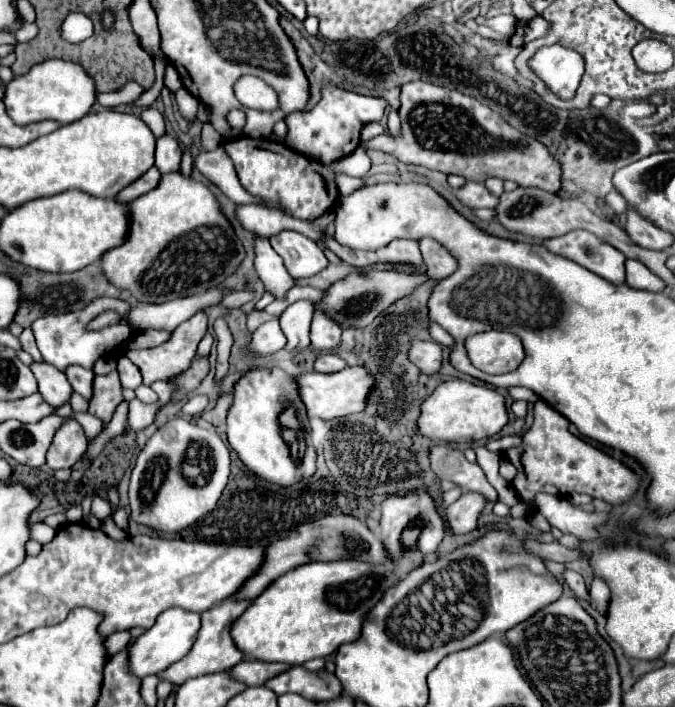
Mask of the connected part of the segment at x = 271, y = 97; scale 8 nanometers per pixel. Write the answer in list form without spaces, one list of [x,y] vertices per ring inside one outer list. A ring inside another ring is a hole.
[[[242,76],[236,84],[234,84],[234,94],[236,98],[254,110],[262,110],[262,112],[272,112],[278,110],[278,96],[272,88],[268,88],[268,84],[260,78],[254,76]]]

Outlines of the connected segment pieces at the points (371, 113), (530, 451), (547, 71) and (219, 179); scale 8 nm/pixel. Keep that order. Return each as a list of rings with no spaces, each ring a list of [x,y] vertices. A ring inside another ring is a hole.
[[[326,86],[322,90],[322,100],[310,111],[290,112],[284,120],[288,124],[288,146],[306,154],[308,158],[320,160],[320,162],[332,162],[348,156],[358,148],[360,142],[360,130],[368,122],[376,122],[384,116],[386,100],[372,98],[372,96],[360,96],[354,92],[346,92],[342,88]]]
[[[538,400],[534,404],[534,424],[522,434],[522,446],[511,448],[505,454],[517,468],[512,486],[526,504],[532,504],[532,498],[538,490],[554,492],[560,496],[582,492],[608,504],[626,502],[636,494],[640,486],[640,476],[614,456],[596,447],[572,434],[568,430],[568,420],[546,406],[542,400]]]
[[[544,46],[530,60],[528,66],[561,99],[570,99],[584,74],[584,58],[564,46]]]
[[[222,144],[212,152],[202,150],[194,158],[194,166],[212,184],[216,184],[232,202],[236,202],[236,204],[260,204],[260,200],[256,200],[254,196],[248,196],[248,192],[244,192],[244,188],[240,186],[236,170],[234,170],[234,164],[228,158],[228,154],[224,152]]]

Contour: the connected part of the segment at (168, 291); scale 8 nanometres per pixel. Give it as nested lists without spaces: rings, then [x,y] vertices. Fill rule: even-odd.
[[[174,172],[172,176],[162,176],[152,192],[140,196],[138,200],[132,200],[128,204],[128,214],[130,232],[126,242],[104,252],[100,268],[108,282],[128,292],[132,300],[162,304],[168,300],[200,294],[208,288],[218,286],[224,278],[234,274],[238,264],[244,260],[244,248],[232,226],[220,212],[220,206],[210,188],[192,178],[184,178],[180,172]]]

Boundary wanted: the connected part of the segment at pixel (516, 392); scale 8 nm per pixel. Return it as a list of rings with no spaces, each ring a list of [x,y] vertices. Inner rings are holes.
[[[508,388],[508,394],[512,400],[526,400],[526,402],[536,402],[538,396],[527,388]]]

